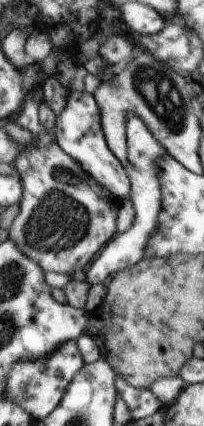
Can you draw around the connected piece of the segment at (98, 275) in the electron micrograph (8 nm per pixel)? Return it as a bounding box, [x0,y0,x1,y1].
[84,114,167,287]

